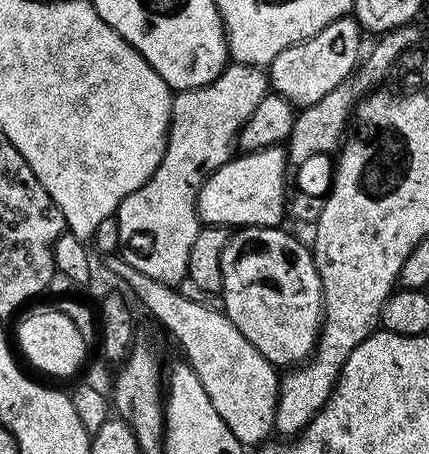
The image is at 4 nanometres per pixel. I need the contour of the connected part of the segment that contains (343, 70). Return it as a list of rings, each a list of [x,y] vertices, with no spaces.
[[[348,17],[333,21],[325,29],[321,29],[321,33],[317,33],[297,45],[289,45],[289,49],[277,53],[277,57],[273,57],[273,61],[269,64],[270,90],[274,94],[285,97],[292,105],[299,109],[321,101],[321,97],[325,97],[325,93],[333,93],[333,89],[337,89],[337,85],[341,85],[341,81],[349,78],[360,62],[359,35],[361,36],[359,24],[355,22],[354,18]]]

